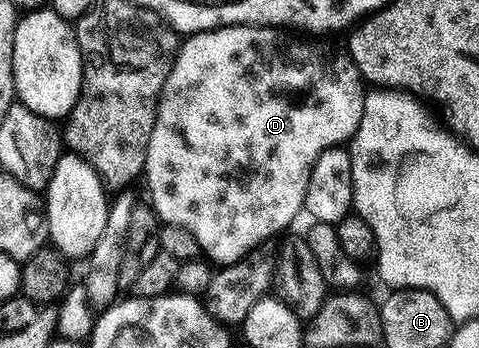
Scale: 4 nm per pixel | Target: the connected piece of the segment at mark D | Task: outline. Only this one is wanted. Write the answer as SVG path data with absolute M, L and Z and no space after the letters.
M217 27L211 31L187 34L181 40L174 68L158 99L156 125L152 129L152 141L148 141L144 180L150 189L149 206L162 223L178 224L188 229L196 237L207 260L218 265L240 261L247 253L270 241L273 235L280 234L298 214L303 214L304 193L308 193L308 177L312 173L312 165L316 165L316 157L320 157L324 149L349 144L354 138L364 113L366 93L362 74L350 60L349 54L345 50L337 51L329 47L326 41L311 41L276 27Z

